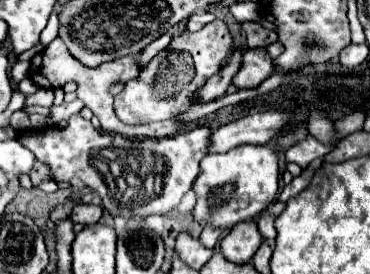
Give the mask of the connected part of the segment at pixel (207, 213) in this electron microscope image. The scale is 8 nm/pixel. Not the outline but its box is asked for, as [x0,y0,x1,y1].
[194,145,278,227]

